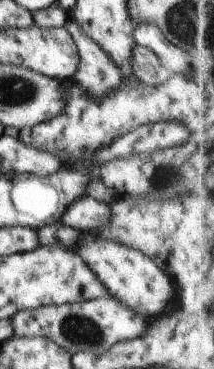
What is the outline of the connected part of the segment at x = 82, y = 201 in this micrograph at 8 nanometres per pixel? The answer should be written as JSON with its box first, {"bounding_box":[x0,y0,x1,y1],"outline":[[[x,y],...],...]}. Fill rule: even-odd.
{"bounding_box":[59,194,109,232],"outline":[[[84,194],[64,209],[59,220],[81,232],[96,231],[108,220],[109,214],[109,205]]]}

